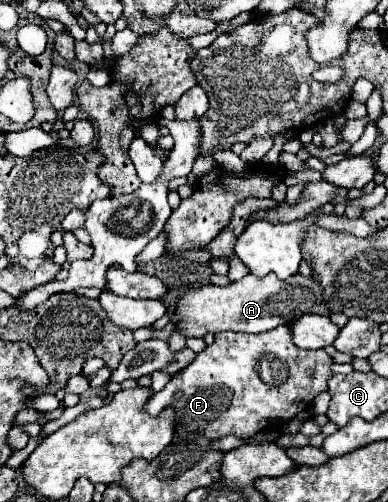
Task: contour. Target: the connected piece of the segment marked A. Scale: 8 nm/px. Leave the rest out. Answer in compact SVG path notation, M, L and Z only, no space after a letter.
M250 273L226 287L206 285L186 293L178 301L176 311L178 325L186 337L204 337L206 333L218 331L264 333L282 323L294 323L308 313L330 315L330 309L322 303L322 287L318 285L318 279L314 275L302 277L300 273L284 281L280 281L274 273L268 273L266 277L256 277Z

